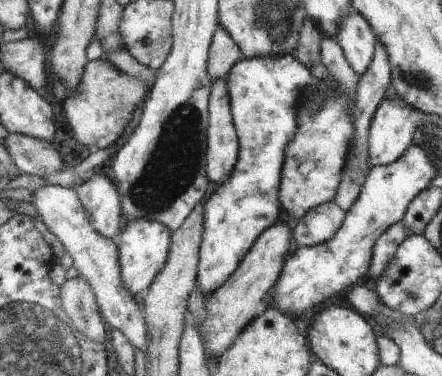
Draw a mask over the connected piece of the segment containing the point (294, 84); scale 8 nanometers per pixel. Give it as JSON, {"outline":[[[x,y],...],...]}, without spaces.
{"outline":[[[291,54],[272,55],[272,57],[244,57],[237,61],[225,77],[232,99],[233,123],[237,129],[240,149],[238,163],[233,176],[224,185],[217,185],[210,194],[210,201],[205,201],[205,231],[200,251],[200,266],[197,268],[198,291],[202,297],[212,297],[214,292],[230,279],[238,269],[242,258],[250,251],[254,242],[270,225],[280,217],[280,180],[284,163],[284,149],[296,133],[296,107],[302,91],[316,83],[309,68],[304,67]]]}

